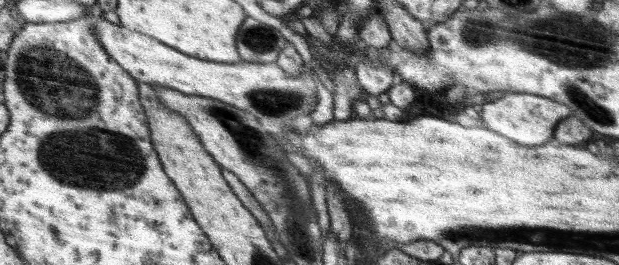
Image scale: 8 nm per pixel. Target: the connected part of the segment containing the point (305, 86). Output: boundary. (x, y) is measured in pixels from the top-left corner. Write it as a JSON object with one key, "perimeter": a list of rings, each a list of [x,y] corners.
{"perimeter":[[[97,17],[95,32],[99,42],[107,54],[111,54],[119,66],[130,71],[136,79],[150,85],[161,85],[185,94],[215,98],[232,106],[245,110],[255,116],[268,130],[280,128],[297,128],[306,133],[312,126],[309,118],[318,103],[316,86],[307,72],[305,64],[301,65],[296,76],[284,71],[276,62],[220,63],[208,61],[183,54],[175,47],[159,42],[147,34],[129,30],[122,25],[116,25],[103,17]]]}

